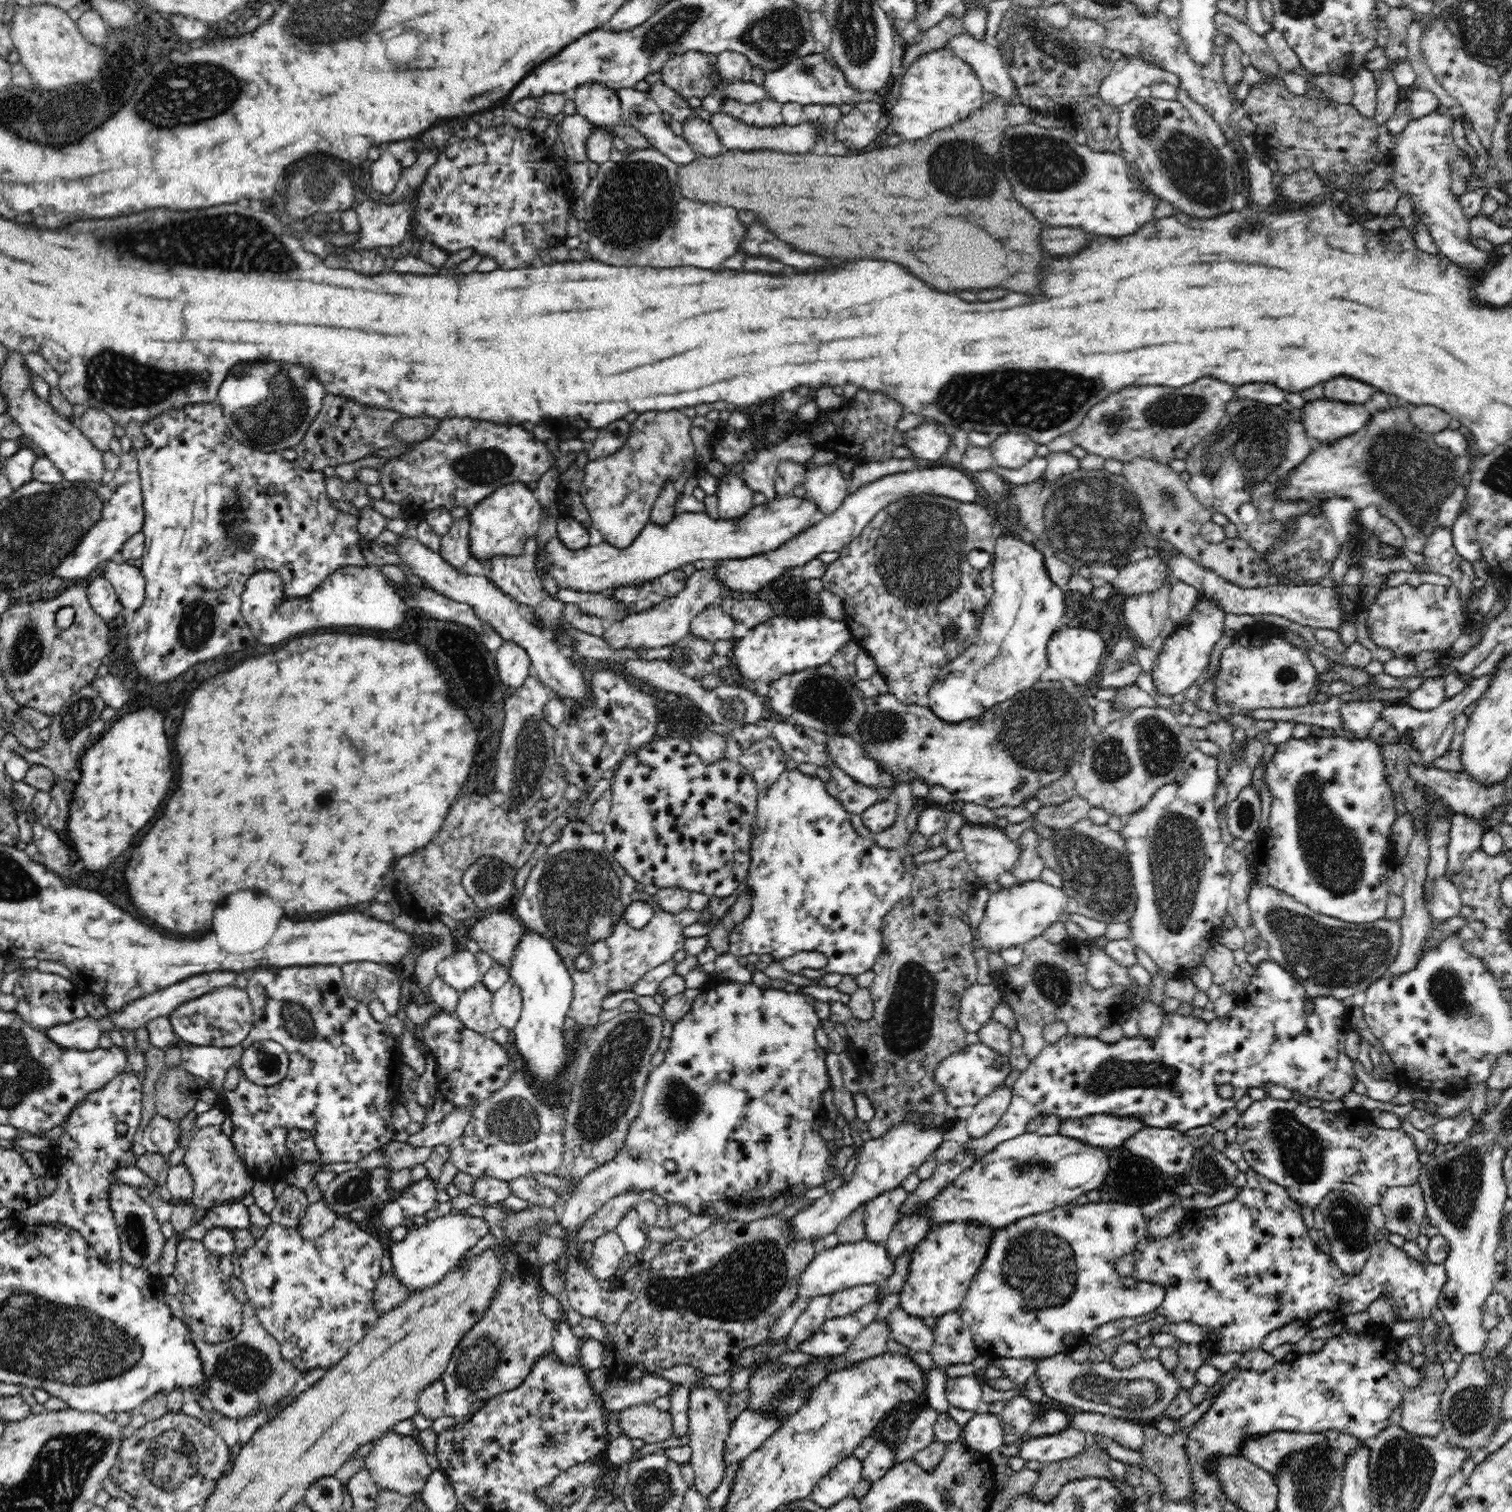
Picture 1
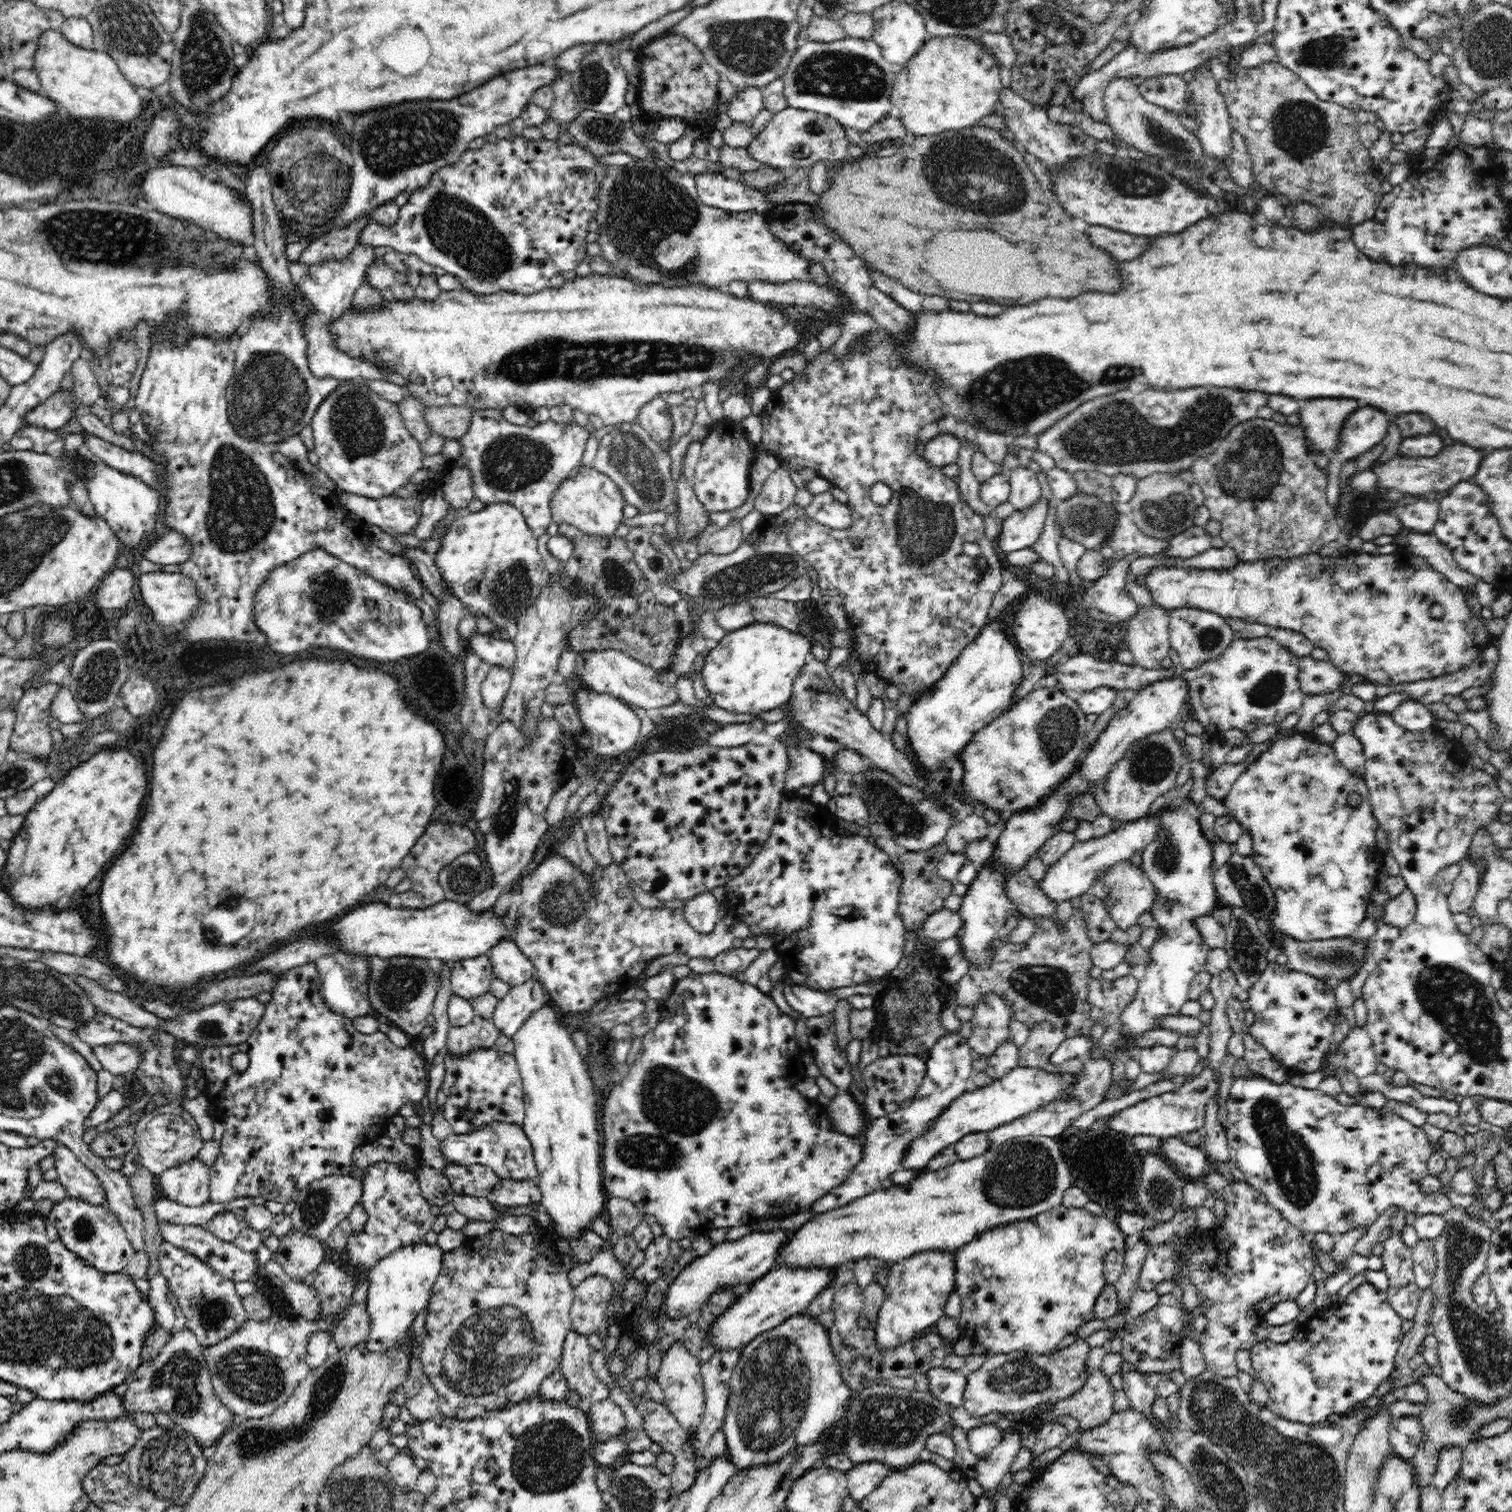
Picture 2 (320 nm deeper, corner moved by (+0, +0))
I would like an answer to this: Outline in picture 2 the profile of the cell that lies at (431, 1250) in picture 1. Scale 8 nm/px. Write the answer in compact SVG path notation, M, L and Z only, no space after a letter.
M422 1242L418 1246L408 1246L382 1258L369 1271L366 1311L370 1317L370 1330L364 1340L364 1350L373 1354L388 1354L398 1348L410 1335L416 1317L429 1302L433 1285L436 1283L444 1252L438 1246Z

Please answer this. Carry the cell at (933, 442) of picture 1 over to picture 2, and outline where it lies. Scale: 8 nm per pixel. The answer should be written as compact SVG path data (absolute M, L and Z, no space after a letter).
M942 432L926 442L923 458L932 467L942 469L948 464L957 462L960 449L960 439L952 433Z

